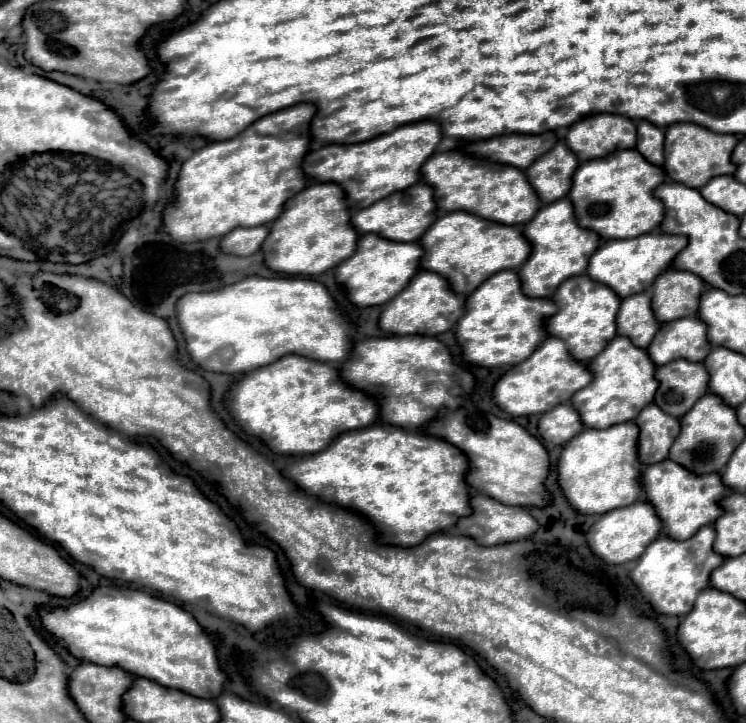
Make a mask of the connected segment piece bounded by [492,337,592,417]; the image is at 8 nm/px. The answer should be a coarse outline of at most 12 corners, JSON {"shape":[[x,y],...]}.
{"shape":[[546,337],[496,381],[492,401],[514,417],[568,403],[590,383],[564,341]]}

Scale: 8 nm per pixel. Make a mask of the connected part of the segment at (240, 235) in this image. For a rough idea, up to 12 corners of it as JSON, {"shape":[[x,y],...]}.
{"shape":[[238,227],[224,235],[222,249],[240,257],[260,251],[268,227]]}

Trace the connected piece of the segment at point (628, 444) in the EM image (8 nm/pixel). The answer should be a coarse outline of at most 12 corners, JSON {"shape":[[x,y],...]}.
{"shape":[[638,427],[582,429],[556,483],[580,515],[642,497]]}

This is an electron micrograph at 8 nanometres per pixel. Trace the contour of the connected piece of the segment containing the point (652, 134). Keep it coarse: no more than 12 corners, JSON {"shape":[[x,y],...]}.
{"shape":[[638,119],[634,149],[652,165],[664,165],[664,133]]}

